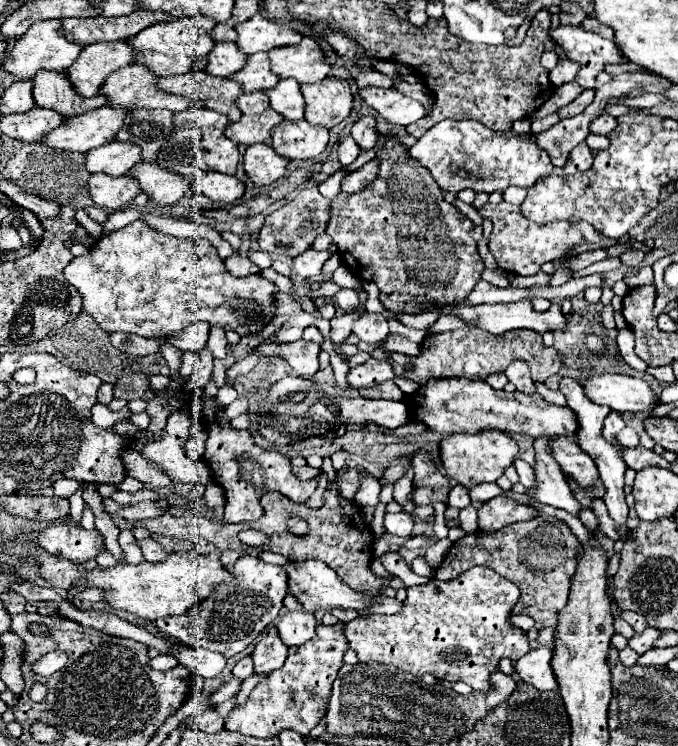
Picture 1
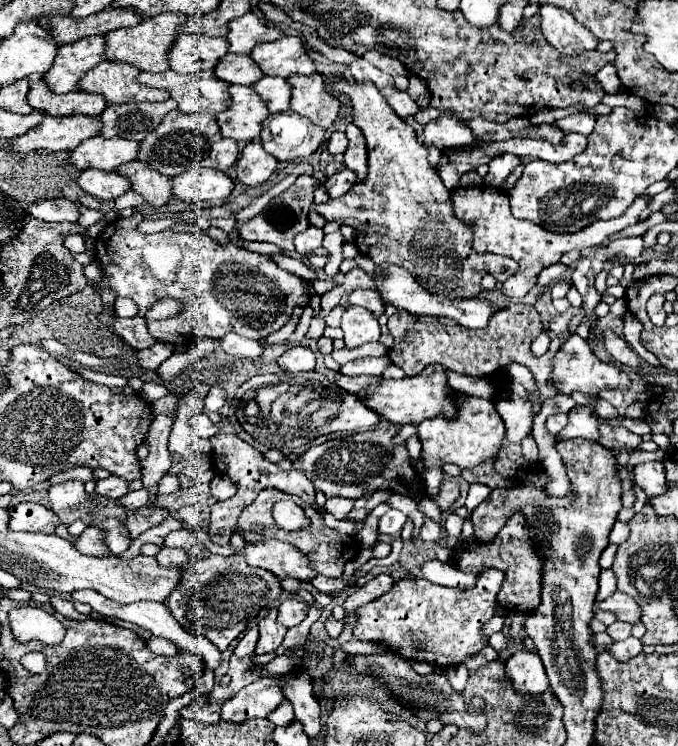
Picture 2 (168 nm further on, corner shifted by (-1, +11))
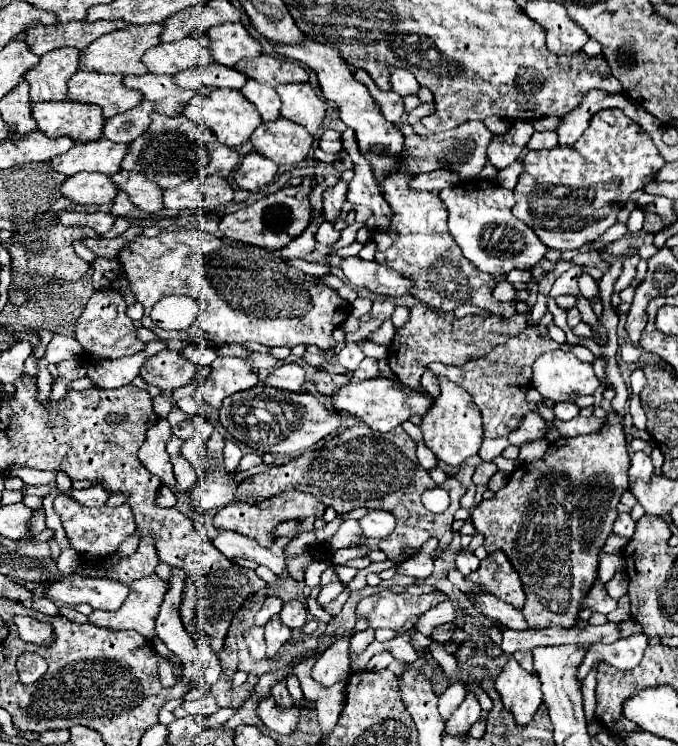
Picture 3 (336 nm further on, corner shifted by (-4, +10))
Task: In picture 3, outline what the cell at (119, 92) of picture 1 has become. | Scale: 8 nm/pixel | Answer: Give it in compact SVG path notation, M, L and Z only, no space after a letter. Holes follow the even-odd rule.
M78 70L68 80L68 98L74 102L90 102L98 104L106 118L126 112L138 106L144 96L128 88L124 82L124 74L100 74L100 72L86 72Z

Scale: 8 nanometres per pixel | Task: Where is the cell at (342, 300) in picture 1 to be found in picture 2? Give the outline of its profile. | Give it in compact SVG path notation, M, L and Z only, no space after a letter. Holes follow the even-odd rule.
M355 289L349 295L349 303L367 307L373 313L373 317L381 317L385 313L385 303L383 303L381 295L377 291L371 291L371 289Z

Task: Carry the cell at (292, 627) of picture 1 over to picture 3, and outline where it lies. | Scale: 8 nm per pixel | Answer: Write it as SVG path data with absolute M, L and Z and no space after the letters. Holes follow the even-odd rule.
M290 600L284 604L282 612L280 612L280 618L282 622L288 626L288 628L302 628L306 624L306 616L308 616L308 610L306 606L300 602L300 600Z

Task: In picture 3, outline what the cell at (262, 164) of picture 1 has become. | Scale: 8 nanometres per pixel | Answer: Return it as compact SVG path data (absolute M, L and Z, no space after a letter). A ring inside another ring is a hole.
M250 152L242 158L240 166L234 172L234 182L242 188L242 190L256 190L260 186L266 186L274 180L278 172L276 162L272 162L270 158L264 158L258 152Z

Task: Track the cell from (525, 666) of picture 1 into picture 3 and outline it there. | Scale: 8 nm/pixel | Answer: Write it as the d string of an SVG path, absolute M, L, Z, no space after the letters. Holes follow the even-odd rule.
M514 658L508 660L504 670L496 678L496 690L518 724L528 724L542 704L540 678L534 672L524 670Z

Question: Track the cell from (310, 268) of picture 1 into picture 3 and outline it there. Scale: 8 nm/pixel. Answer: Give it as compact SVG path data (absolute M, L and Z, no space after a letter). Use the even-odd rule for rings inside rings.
M320 214L318 218L312 218L312 222L304 230L304 234L294 238L288 246L284 246L280 250L282 258L306 258L314 250L314 246L316 246L316 230L322 224L322 220L324 220L324 214Z

